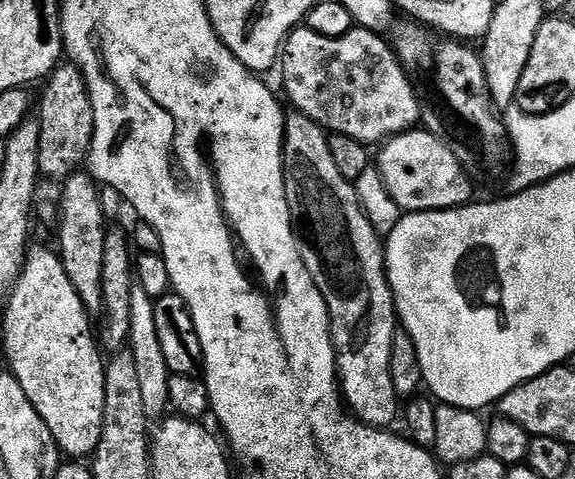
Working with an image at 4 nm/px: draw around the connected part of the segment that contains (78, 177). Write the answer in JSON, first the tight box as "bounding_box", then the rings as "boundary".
{"bounding_box":[57,173,105,313],"boundary":[[[74,173],[64,180],[61,191],[61,232],[58,233],[57,239],[61,242],[59,254],[61,264],[65,272],[71,277],[71,285],[79,293],[83,301],[85,310],[90,313],[101,311],[101,274],[103,273],[103,245],[105,244],[105,207],[101,204],[101,191],[96,179],[88,173]]]}

